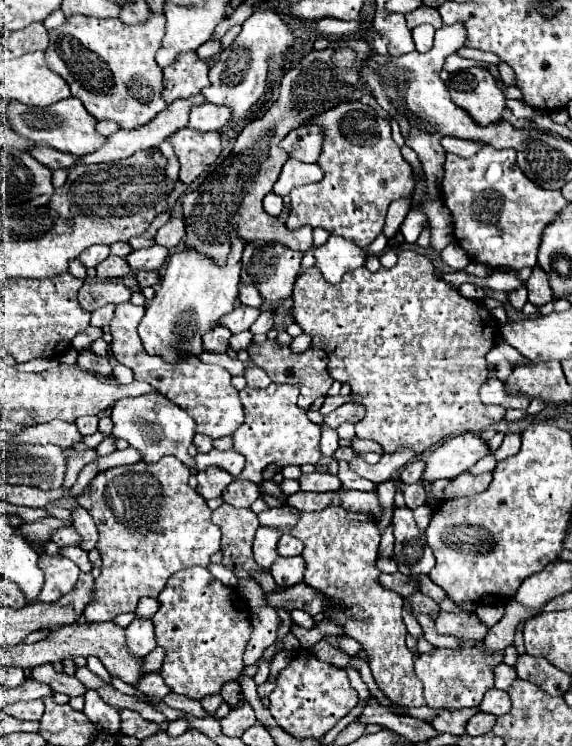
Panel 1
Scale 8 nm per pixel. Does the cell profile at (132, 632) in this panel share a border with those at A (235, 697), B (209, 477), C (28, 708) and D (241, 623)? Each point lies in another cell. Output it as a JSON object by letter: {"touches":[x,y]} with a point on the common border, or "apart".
{"A":"apart","B":"apart","C":"apart","D":{"touches":[154,632]}}

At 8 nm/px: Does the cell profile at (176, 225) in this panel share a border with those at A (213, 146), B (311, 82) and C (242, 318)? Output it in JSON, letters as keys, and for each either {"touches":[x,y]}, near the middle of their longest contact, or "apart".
{"A":"apart","B":{"touches":[184,230]},"C":"apart"}

